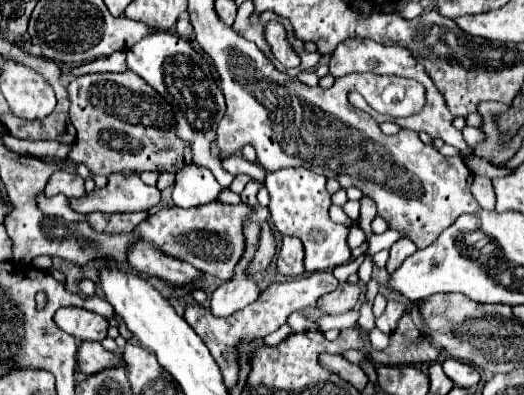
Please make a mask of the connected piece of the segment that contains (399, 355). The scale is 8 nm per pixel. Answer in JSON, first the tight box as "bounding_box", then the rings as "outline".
{"bounding_box":[371,315,439,365],"outline":[[[403,315],[397,323],[397,329],[391,333],[391,345],[385,351],[371,351],[371,357],[389,365],[435,363],[439,349],[421,337],[411,315]]]}

